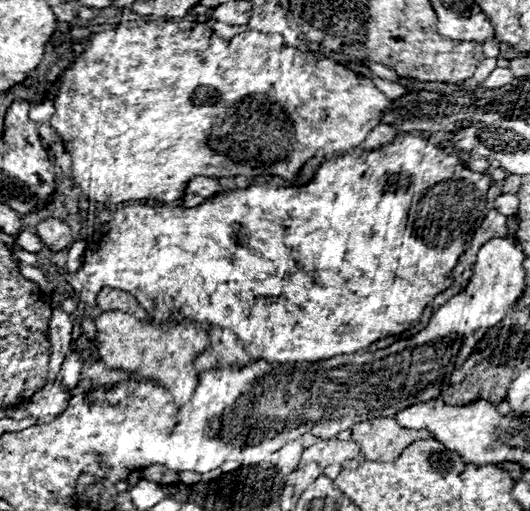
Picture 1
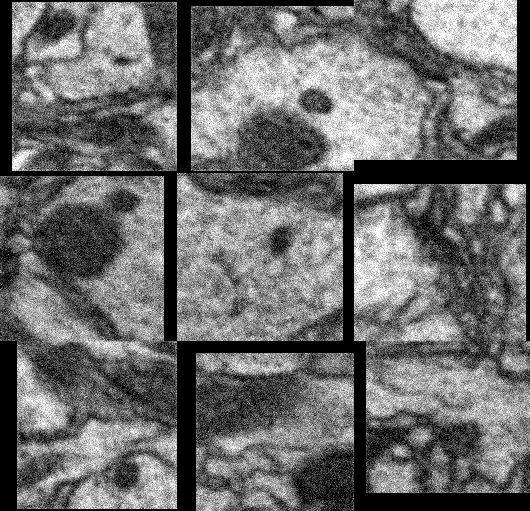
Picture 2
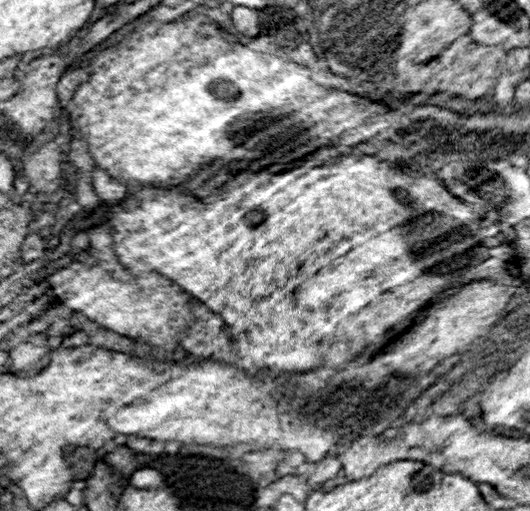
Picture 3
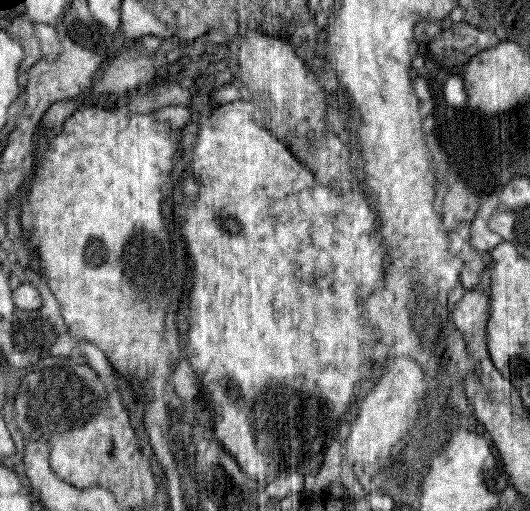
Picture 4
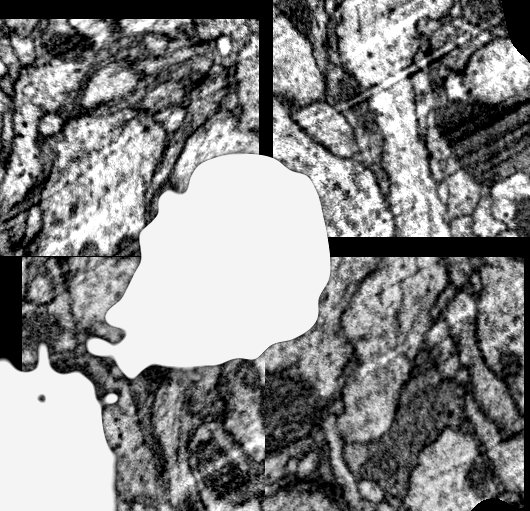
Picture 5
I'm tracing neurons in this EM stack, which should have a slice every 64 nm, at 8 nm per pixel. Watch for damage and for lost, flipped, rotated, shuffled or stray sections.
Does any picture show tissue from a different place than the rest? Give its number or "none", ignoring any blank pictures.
none

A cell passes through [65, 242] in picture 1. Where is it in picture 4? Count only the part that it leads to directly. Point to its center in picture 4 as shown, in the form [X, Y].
[131, 69]

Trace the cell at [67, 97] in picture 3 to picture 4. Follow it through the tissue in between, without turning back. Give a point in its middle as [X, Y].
[58, 112]

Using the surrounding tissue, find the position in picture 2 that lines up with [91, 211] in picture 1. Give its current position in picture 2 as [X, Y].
[426, 193]

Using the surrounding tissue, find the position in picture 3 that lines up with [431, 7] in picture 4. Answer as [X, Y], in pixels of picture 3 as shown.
[61, 471]

